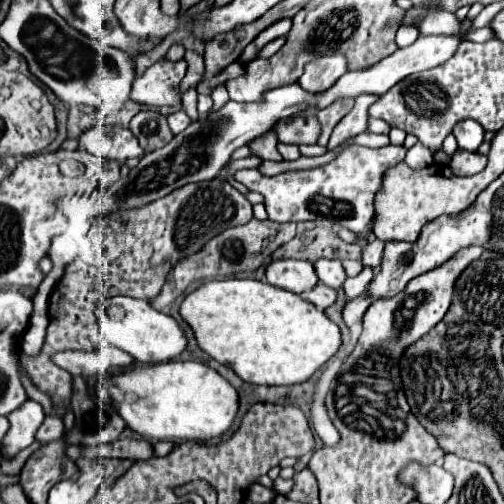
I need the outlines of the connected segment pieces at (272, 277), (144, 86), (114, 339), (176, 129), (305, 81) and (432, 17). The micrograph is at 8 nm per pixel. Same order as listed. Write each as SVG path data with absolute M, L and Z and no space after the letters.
M277 259L265 269L265 279L269 285L287 289L291 293L305 293L317 285L317 273L309 261Z
M161 59L141 77L133 79L129 99L145 105L177 105L181 103L179 81L185 77L186 71L186 61L169 63Z
M123 295L121 297L109 297L97 305L95 315L97 315L103 337L111 345L127 351L139 363L171 361L179 353L183 353L187 347L185 333L181 331L177 321L171 315L155 311L147 301L123 297Z
M183 109L177 111L177 113L173 113L173 115L169 115L167 119L169 119L169 127L171 127L173 133L181 133L181 131L191 123L189 115L187 115Z
M331 53L313 59L305 65L305 73L299 79L299 85L307 91L319 93L329 89L335 79L339 79L347 71L347 57L343 53Z
M431 7L427 13L429 15L419 25L421 35L459 35L459 19L453 13L437 11L435 7Z

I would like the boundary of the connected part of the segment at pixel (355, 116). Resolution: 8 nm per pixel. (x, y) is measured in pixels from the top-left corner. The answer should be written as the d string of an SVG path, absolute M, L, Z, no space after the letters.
M359 95L359 97L355 99L353 109L351 109L351 111L337 123L337 127L333 129L333 135L331 135L331 139L329 139L327 149L335 149L335 147L339 147L343 141L347 141L347 139L351 139L351 137L367 131L367 119L369 119L367 109L369 109L377 99L379 99L377 95Z

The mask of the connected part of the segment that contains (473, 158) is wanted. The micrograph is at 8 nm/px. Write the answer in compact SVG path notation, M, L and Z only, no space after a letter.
M459 151L459 153L455 153L455 155L451 157L449 167L451 167L451 171L453 171L455 175L472 176L483 170L487 161L487 156L469 153L469 151Z

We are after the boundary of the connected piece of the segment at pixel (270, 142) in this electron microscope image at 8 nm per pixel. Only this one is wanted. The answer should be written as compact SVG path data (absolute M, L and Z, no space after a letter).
M267 131L267 133L259 135L257 139L253 139L253 141L249 143L249 147L251 147L253 153L255 153L257 157L261 157L261 159L283 161L283 157L281 157L279 151L277 151L277 137L275 137L271 131Z

